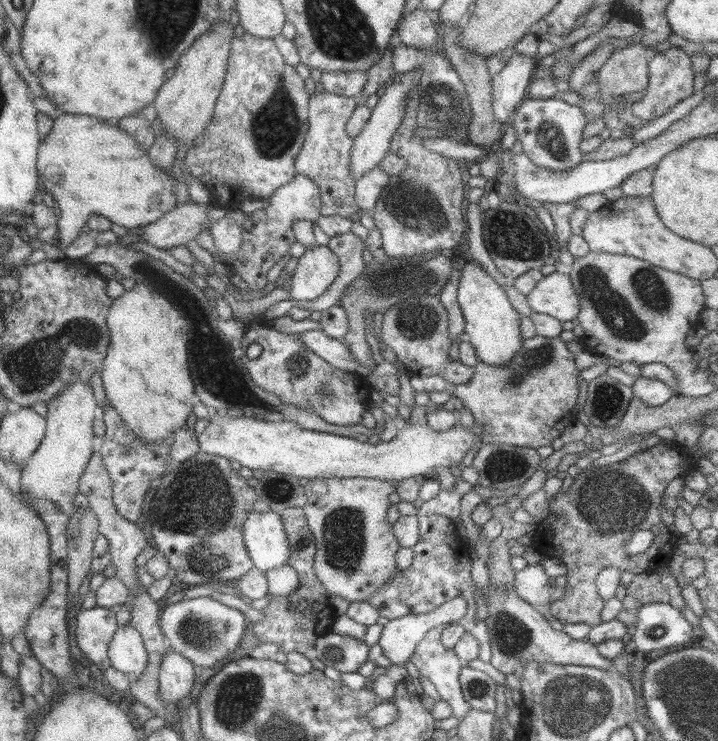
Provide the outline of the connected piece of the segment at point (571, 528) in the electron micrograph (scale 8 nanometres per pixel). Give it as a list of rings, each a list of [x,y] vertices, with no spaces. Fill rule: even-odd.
[[[661,442],[654,445],[642,453],[636,453],[622,462],[604,466],[603,468],[589,467],[580,472],[574,483],[558,495],[548,498],[548,508],[550,512],[546,521],[541,521],[535,527],[534,540],[532,544],[537,545],[539,551],[548,557],[555,556],[560,558],[566,566],[567,583],[560,589],[556,599],[548,606],[550,614],[559,620],[563,625],[566,624],[585,624],[586,627],[593,627],[602,622],[601,611],[606,602],[598,594],[596,588],[596,577],[602,569],[612,567],[621,571],[628,570],[635,575],[649,573],[653,578],[672,560],[675,553],[675,544],[678,536],[673,535],[664,525],[661,518],[660,508],[665,503],[661,497],[668,483],[672,479],[686,479],[688,475],[696,470],[696,461],[692,454],[684,450],[675,443],[663,445]],[[639,530],[651,530],[655,534],[654,542],[644,552],[629,555],[626,552],[626,542]]]

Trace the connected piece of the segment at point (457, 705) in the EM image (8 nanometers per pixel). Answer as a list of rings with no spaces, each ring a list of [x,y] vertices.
[[[444,626],[436,627],[416,645],[410,662],[418,669],[421,676],[426,676],[451,708],[451,715],[458,720],[470,711],[470,704],[464,700],[459,674],[464,663],[459,660],[453,650],[448,650],[441,643],[440,634]]]

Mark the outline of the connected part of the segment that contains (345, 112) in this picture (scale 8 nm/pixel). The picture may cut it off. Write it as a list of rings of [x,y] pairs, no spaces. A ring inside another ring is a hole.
[[[328,92],[312,93],[309,98],[307,133],[295,158],[296,173],[306,175],[318,185],[322,215],[340,215],[350,219],[361,208],[355,200],[355,182],[350,176],[350,151],[354,138],[345,130],[347,121],[358,105],[357,97],[342,97]]]

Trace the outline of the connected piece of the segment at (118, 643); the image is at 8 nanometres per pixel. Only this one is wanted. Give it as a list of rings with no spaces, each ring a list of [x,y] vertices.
[[[130,624],[118,627],[108,643],[108,656],[110,667],[127,674],[130,682],[136,681],[146,663],[148,656],[138,630]]]

